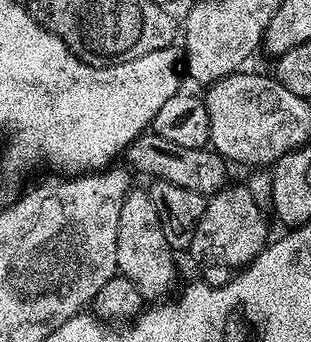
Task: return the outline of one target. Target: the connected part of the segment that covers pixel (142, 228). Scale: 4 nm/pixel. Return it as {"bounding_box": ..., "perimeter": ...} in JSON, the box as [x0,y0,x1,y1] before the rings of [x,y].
{"bounding_box":[115,187,177,302],"perimeter":[[[134,187],[123,199],[123,210],[119,215],[115,255],[118,273],[135,282],[135,286],[139,286],[139,294],[146,301],[160,302],[174,291],[177,264],[173,261],[173,256],[175,256],[175,249],[167,242],[161,219],[155,210],[155,202],[151,202],[148,191],[144,187]]]}

